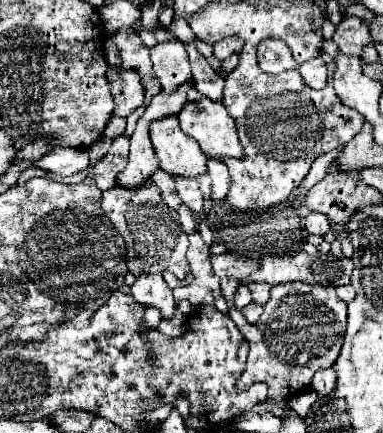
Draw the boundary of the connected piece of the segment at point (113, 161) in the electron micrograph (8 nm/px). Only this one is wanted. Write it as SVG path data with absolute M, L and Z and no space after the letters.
M120 136L120 138L114 138L114 144L108 150L108 154L100 162L96 162L92 168L88 166L82 172L69 177L62 177L58 174L47 172L46 177L61 184L71 185L84 180L86 176L92 176L100 190L108 190L108 188L116 186L114 180L116 180L118 172L126 166L126 160L128 160L128 138Z

